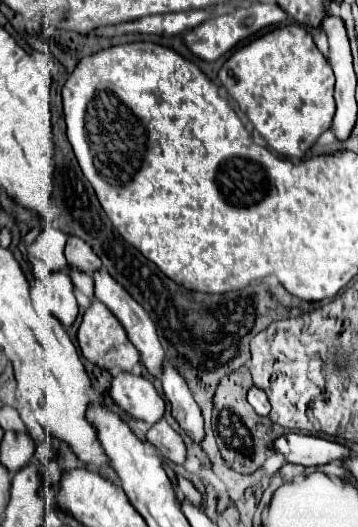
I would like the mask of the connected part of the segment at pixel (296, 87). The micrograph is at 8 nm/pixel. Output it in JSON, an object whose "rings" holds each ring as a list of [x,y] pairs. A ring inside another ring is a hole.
{"rings":[[[299,24],[275,28],[237,48],[219,70],[219,80],[267,144],[287,158],[303,158],[333,122],[333,70]]]}

